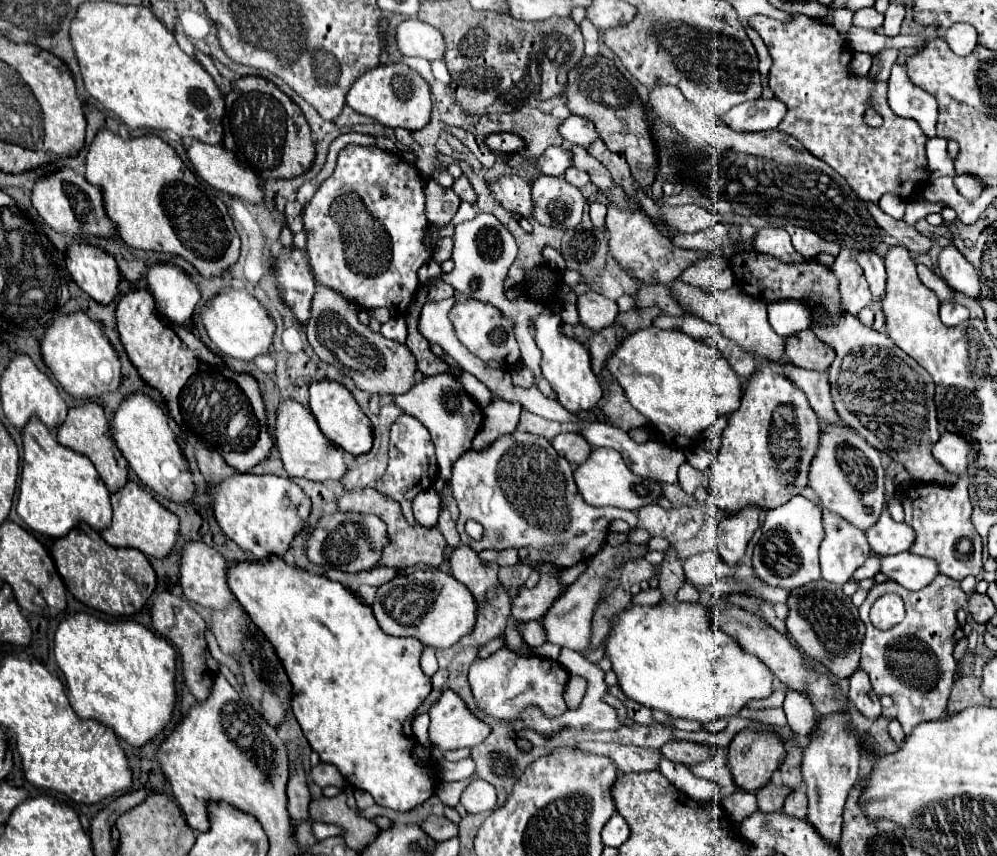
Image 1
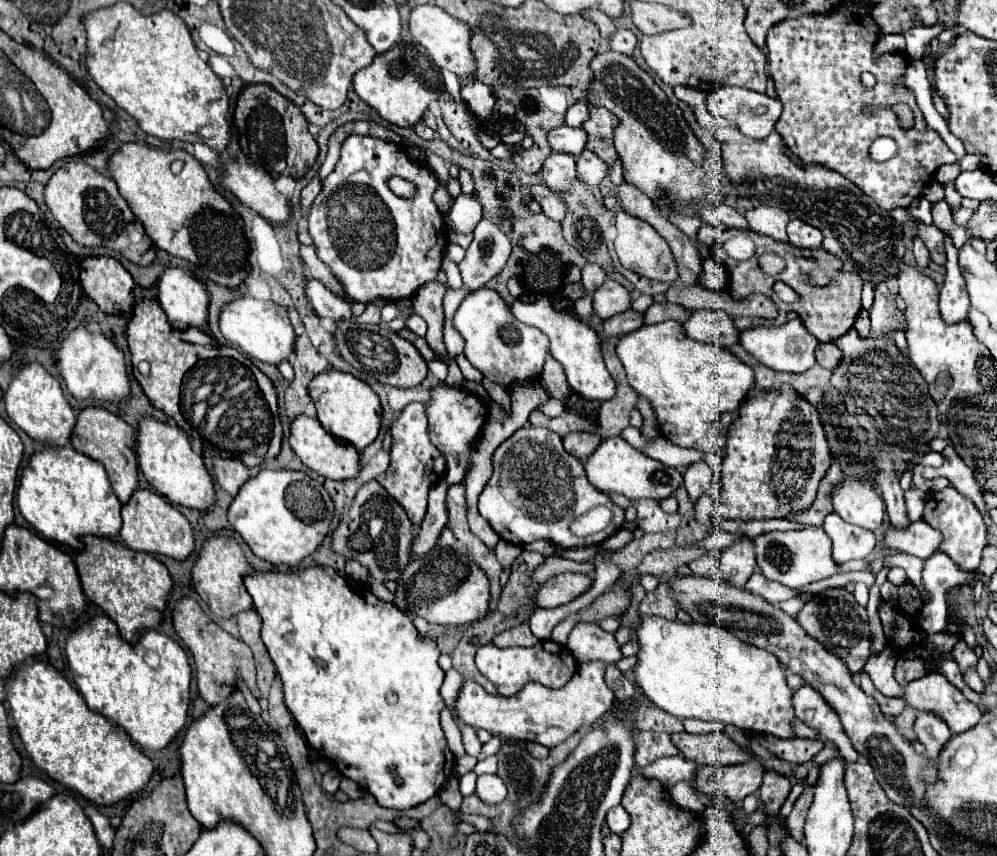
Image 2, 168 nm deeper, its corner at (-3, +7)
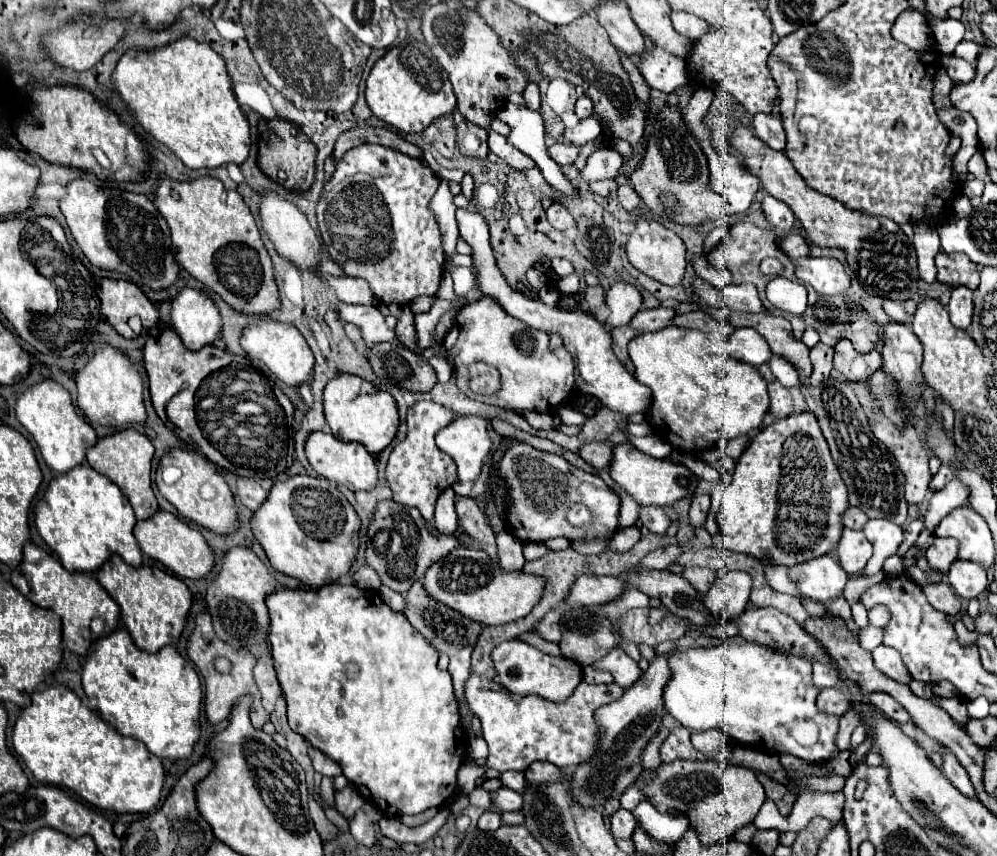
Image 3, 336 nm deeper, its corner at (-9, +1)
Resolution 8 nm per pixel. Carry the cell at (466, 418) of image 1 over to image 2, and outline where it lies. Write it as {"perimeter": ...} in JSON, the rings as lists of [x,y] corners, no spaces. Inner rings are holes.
{"perimeter":[[[441,384],[441,386],[433,388],[433,392],[431,392],[431,402],[427,402],[427,416],[429,416],[429,432],[433,434],[431,442],[447,458],[445,482],[461,484],[469,472],[469,466],[471,466],[469,454],[485,424],[487,406],[479,398],[475,398],[475,394],[469,394],[463,388],[449,388],[449,386]]]}

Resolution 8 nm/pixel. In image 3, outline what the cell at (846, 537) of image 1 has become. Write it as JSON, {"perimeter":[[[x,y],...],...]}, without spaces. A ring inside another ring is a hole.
{"perimeter":[[[843,528],[841,540],[837,546],[839,564],[847,574],[863,570],[863,566],[873,556],[873,544],[863,536],[863,532],[855,532],[849,528]]]}

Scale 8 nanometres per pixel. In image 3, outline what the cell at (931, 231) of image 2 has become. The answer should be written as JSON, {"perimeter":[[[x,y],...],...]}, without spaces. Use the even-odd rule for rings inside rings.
{"perimeter":[[[939,252],[935,258],[935,264],[939,270],[939,274],[937,274],[939,282],[951,284],[951,286],[963,284],[971,290],[975,290],[979,286],[979,270],[971,260],[967,260],[967,256],[959,254],[959,252],[953,252],[953,254]]]}

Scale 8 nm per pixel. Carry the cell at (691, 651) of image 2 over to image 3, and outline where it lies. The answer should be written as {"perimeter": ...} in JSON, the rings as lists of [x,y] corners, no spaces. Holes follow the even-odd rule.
{"perimeter":[[[723,642],[717,646],[691,646],[681,648],[669,656],[671,678],[663,690],[665,710],[689,730],[709,730],[719,728],[729,738],[771,752],[793,754],[807,762],[823,762],[837,752],[835,734],[839,720],[831,720],[831,716],[823,716],[815,708],[815,698],[819,688],[811,682],[811,662],[799,660],[797,656],[787,656],[783,652],[775,652],[771,648],[743,642]]]}

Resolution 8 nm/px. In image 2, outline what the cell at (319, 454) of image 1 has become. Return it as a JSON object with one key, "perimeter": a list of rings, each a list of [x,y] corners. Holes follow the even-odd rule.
{"perimeter":[[[297,416],[291,424],[291,448],[293,452],[301,458],[301,462],[315,474],[331,478],[331,480],[349,480],[355,478],[361,470],[361,462],[359,462],[359,452],[343,442],[337,442],[329,432],[323,430],[323,426],[319,424],[317,418],[311,416]]]}

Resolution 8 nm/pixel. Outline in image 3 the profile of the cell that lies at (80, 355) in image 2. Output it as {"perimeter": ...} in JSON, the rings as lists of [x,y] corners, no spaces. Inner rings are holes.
{"perimeter":[[[103,344],[85,362],[83,368],[75,372],[77,382],[77,406],[81,412],[97,424],[125,428],[133,422],[145,422],[143,406],[143,382],[137,366],[121,350]]]}

